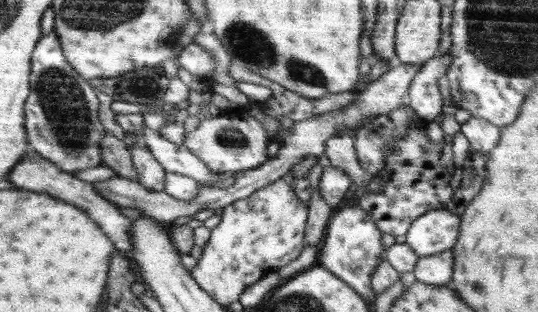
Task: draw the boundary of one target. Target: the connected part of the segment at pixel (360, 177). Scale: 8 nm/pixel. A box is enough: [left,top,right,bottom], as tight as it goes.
[324,133,375,187]

